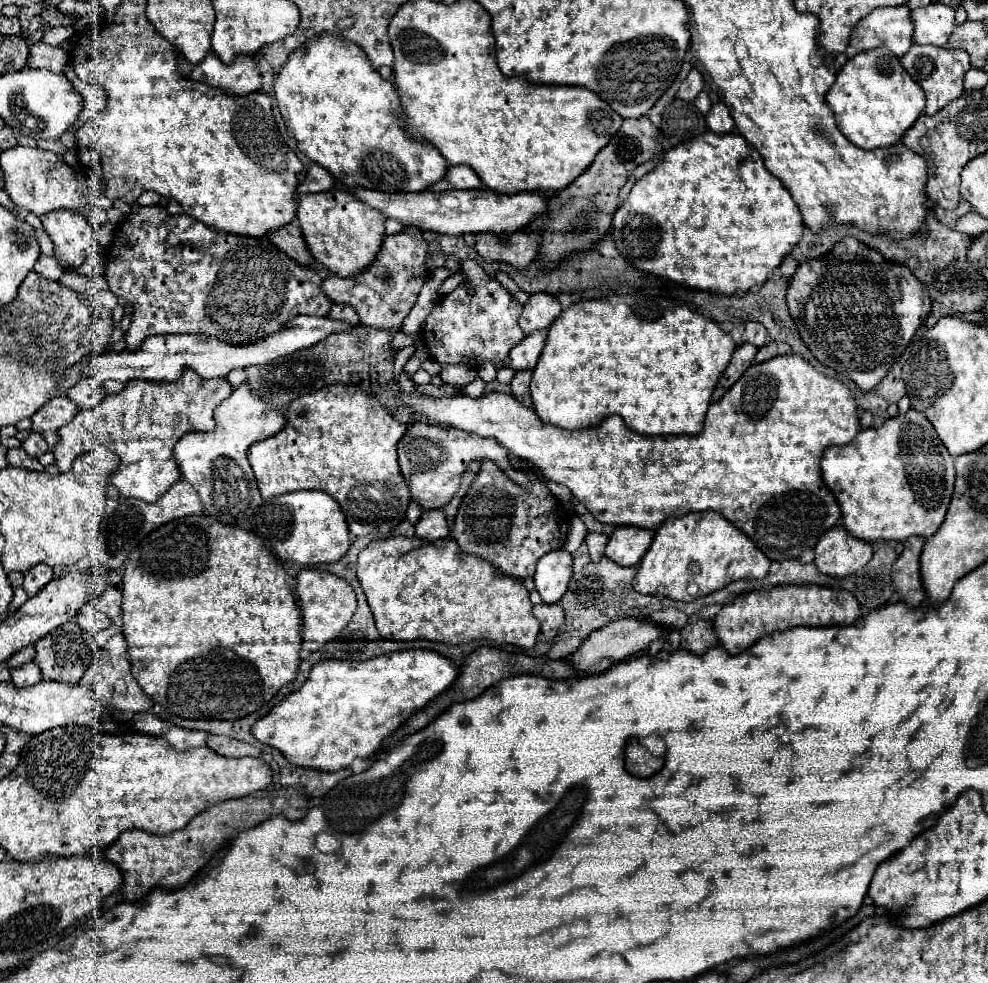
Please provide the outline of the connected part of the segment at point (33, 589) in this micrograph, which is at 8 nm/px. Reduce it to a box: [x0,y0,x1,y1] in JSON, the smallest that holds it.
[23,564,55,596]

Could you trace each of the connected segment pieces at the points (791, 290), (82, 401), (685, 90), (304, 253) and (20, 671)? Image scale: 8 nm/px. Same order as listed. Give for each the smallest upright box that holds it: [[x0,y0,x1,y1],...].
[[787,236,931,392],[67,378,105,408],[675,70,703,100],[267,220,315,264],[11,664,41,688]]

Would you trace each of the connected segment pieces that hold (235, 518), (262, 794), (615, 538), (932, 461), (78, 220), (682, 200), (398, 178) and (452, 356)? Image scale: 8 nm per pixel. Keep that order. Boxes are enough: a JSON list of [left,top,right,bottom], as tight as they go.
[[173,384,285,528],[105,786,309,902],[605,526,653,566],[821,408,955,542],[41,210,99,268],[613,132,803,296],[273,34,447,192],[421,258,525,368]]

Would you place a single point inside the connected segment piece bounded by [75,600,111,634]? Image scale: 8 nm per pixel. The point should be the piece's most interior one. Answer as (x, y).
(93, 620)

